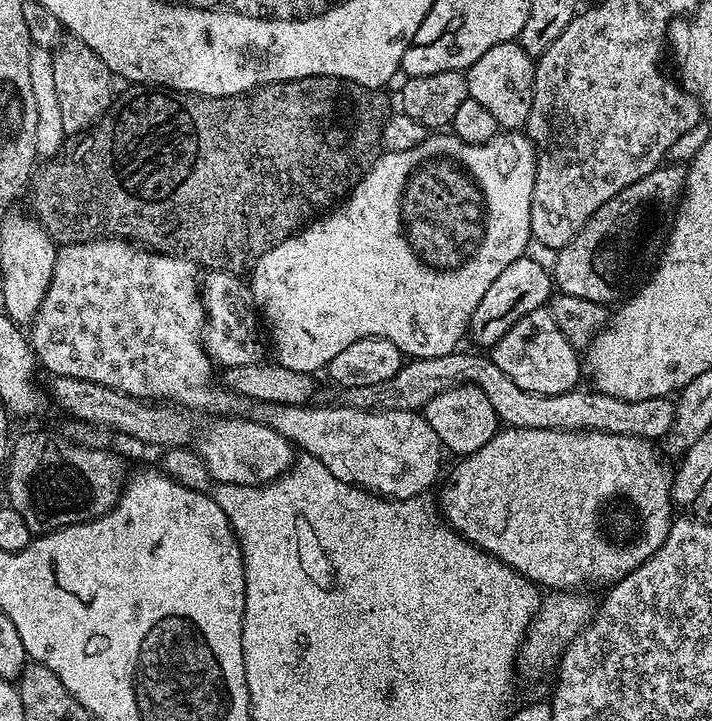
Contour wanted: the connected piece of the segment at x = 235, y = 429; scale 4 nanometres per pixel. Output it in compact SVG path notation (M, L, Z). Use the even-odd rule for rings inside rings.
M232 418L213 419L213 424L201 432L199 429L194 440L196 452L206 462L206 470L210 470L216 484L270 484L292 467L294 446L278 430L255 418L228 419Z

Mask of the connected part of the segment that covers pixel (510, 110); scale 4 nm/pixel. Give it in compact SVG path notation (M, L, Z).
M507 40L498 46L490 46L478 62L474 62L466 69L468 78L468 98L480 103L494 118L494 122L500 124L504 130L520 130L525 127L530 118L530 106L532 105L532 91L536 85L536 66L533 57L526 54L526 50L519 42Z

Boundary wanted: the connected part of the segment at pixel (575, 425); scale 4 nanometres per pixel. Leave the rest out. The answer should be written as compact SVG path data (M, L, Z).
M457 350L439 356L418 360L409 359L401 363L398 374L394 378L386 378L386 382L378 382L378 386L362 386L351 389L347 393L347 403L354 408L369 410L422 410L438 394L445 392L456 384L477 384L490 398L490 406L494 406L497 421L510 428L533 428L534 430L570 430L571 432L609 432L610 434L626 434L640 436L653 442L667 437L672 431L672 423L676 421L676 405L669 397L655 396L645 400L623 400L610 394L602 394L595 390L580 392L573 390L562 394L534 394L530 390L522 390L522 386L514 386L502 370L487 355L475 356L472 352Z

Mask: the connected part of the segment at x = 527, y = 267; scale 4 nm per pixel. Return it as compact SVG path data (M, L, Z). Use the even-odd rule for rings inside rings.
M526 255L518 257L494 282L490 282L490 290L486 290L482 302L478 302L478 310L474 310L470 325L470 340L481 344L481 349L490 350L518 318L526 318L530 310L538 310L545 307L554 295L554 281L551 271L538 266L537 262L531 261Z

